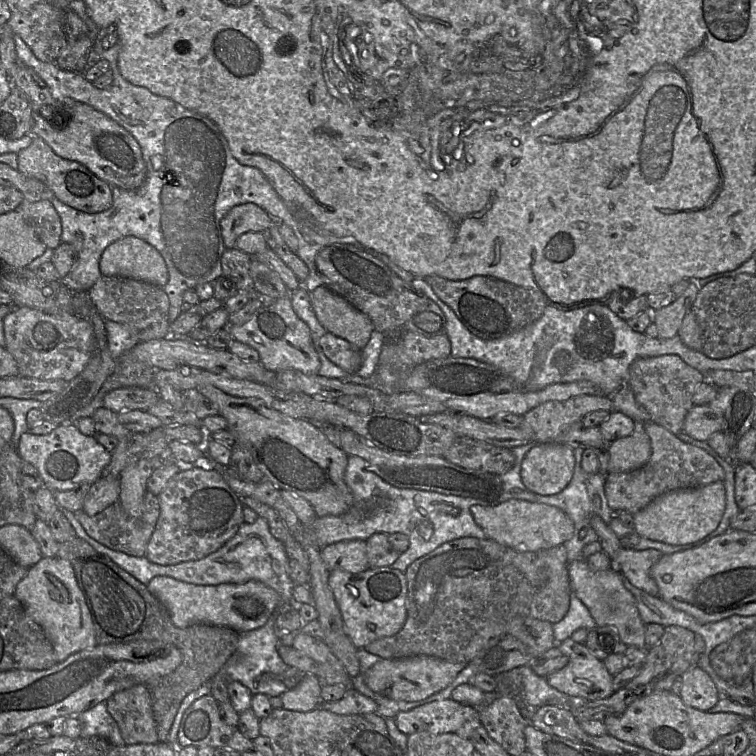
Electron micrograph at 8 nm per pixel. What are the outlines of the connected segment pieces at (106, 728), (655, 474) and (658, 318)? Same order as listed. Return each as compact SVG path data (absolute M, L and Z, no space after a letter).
M106 702L97 704L78 714L77 717L83 725L80 737L99 735L108 738L114 746L124 746L126 744L119 726L107 711Z
M653 422L644 424L643 429L651 442L648 462L630 472L606 473L605 495L612 510L626 510L635 514L654 498L669 491L694 489L714 482L723 482L723 468L704 449L682 441L677 435Z
M694 279L688 280L688 287L678 299L666 307L651 311L652 322L657 327L657 338L669 339L677 335L686 313L691 311L700 288Z

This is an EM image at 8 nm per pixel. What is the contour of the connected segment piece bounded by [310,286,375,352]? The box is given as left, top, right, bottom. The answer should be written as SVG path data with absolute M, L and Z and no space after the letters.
M326 286L314 289L310 301L318 321L327 332L347 340L359 352L364 349L375 328L369 316Z

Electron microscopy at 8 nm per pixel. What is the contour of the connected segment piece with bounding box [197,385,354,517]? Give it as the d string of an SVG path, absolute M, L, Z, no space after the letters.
M212 385L197 390L217 406L235 442L249 450L265 478L277 488L306 499L317 517L342 515L350 509L354 498L345 482L349 455L331 443L320 428L269 408L259 399L231 396Z

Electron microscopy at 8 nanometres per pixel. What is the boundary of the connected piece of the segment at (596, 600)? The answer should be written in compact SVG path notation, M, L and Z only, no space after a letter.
M584 558L568 563L571 592L587 607L598 626L610 626L616 629L620 640L627 646L647 649L645 644L645 623L642 621L636 601L624 586L622 575L613 568L602 571L590 569Z

